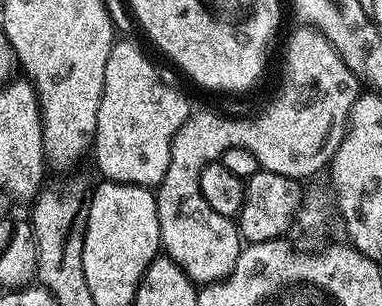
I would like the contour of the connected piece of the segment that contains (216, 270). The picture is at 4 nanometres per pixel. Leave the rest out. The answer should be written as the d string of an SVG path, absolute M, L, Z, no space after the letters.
M296 27L284 45L284 66L280 69L280 90L276 98L257 117L223 117L208 109L189 112L186 123L178 127L170 147L170 167L166 175L155 186L156 206L158 207L158 227L163 252L197 286L203 287L229 277L240 258L242 238L237 222L226 215L218 215L202 195L200 176L211 161L219 161L220 156L231 149L245 149L261 159L267 157L301 157L308 169L320 169L329 164L332 156L344 138L348 127L348 116L354 107L362 86L356 76L342 63L334 46L317 29Z

